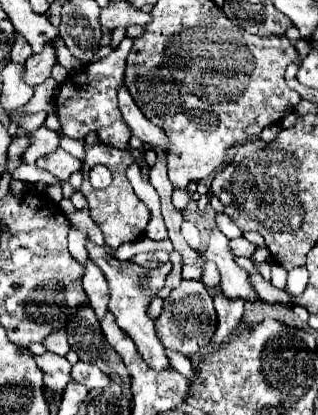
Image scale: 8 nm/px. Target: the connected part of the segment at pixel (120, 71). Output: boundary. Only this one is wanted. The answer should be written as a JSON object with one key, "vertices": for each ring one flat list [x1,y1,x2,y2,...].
{"vertices":[[124,38,115,51,107,57,99,59,97,63,85,65,83,71,71,73,67,81,59,87,57,97,57,117,61,123,61,135,83,139,87,133,97,133,99,139,111,147,127,149,131,131,125,125,121,111,117,109,117,87,124,84,126,59,133,46,133,39]]}

